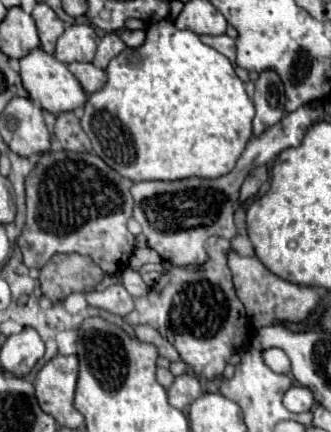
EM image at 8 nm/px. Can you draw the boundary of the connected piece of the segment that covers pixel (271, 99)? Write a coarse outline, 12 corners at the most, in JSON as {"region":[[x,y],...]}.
{"region":[[271,70],[255,82],[253,136],[285,114],[283,82]]}

